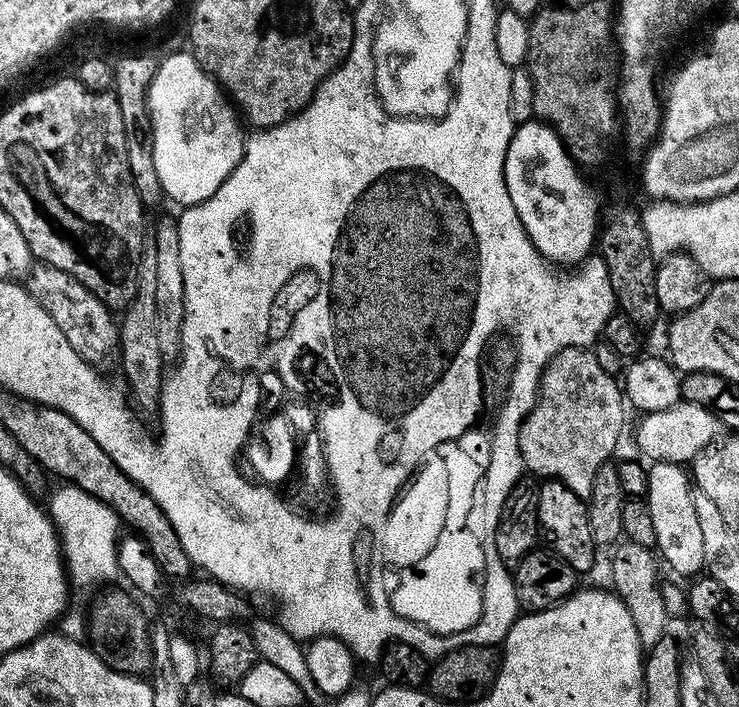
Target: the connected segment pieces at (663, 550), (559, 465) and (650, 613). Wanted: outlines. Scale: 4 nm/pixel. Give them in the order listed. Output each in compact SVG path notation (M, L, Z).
M656 462L648 468L646 499L650 518L654 521L654 538L659 559L663 563L665 560L678 575L688 576L687 578L695 577L704 568L702 533L694 510L693 487L689 473L679 464Z
M562 349L554 354L554 358L550 358L540 375L536 401L520 427L518 446L525 469L536 478L560 480L570 486L574 494L587 498L594 486L594 474L598 474L598 466L609 463L613 459L612 451L620 444L620 435L624 432L624 408L626 409L626 397L617 377L602 371L592 350Z
M620 542L611 549L612 552L612 584L617 596L624 601L630 610L630 618L634 618L634 630L638 630L638 638L645 649L652 648L658 638L669 631L670 613L664 601L664 588L660 584L660 572L656 569L658 556L646 546Z

